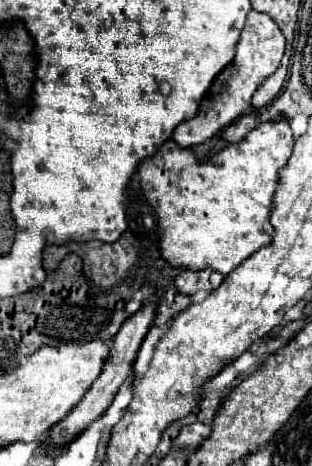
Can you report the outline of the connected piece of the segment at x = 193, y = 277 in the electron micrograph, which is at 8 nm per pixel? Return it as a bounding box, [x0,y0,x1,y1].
[175,271,211,295]

